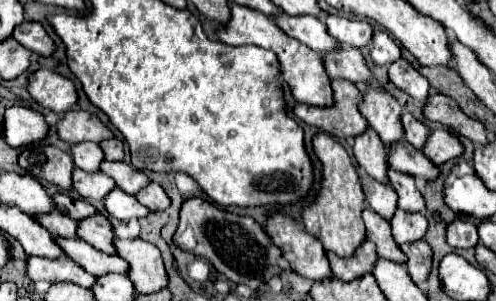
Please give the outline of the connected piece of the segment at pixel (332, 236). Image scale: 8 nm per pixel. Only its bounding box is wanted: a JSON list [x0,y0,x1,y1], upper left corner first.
[301,132,365,258]

